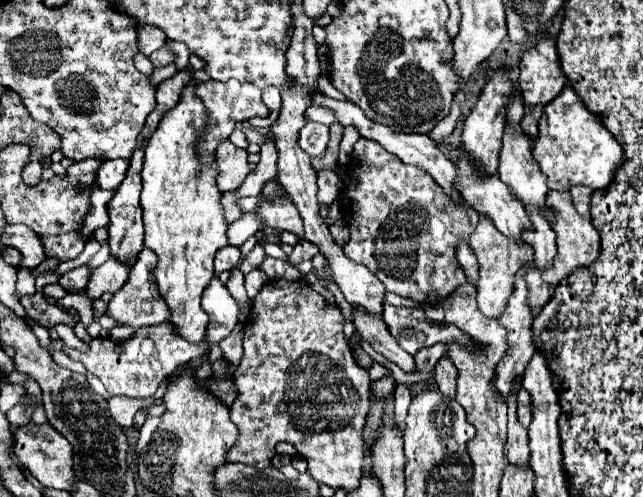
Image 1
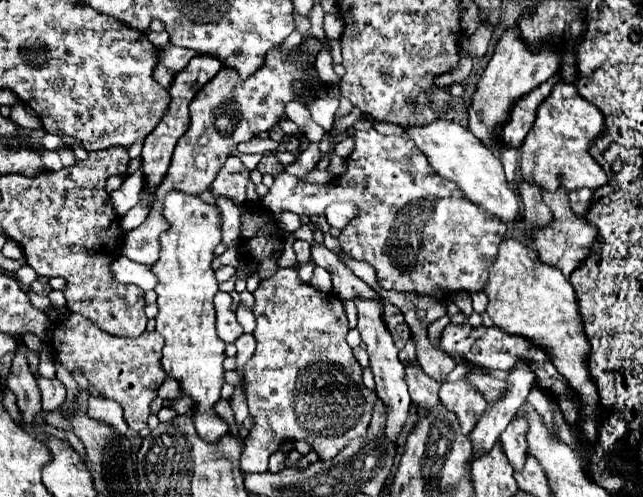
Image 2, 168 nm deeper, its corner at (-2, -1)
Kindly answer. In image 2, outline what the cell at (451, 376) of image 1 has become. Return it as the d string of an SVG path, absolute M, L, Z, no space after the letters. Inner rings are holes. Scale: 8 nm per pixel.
M467 380L443 382L439 390L439 398L447 410L453 410L457 414L461 430L465 434L469 434L475 428L487 404L485 398Z

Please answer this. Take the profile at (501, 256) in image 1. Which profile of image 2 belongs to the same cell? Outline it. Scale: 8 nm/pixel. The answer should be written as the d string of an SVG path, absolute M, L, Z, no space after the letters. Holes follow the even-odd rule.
M505 238L499 244L499 254L489 266L489 278L483 290L489 298L487 314L507 334L519 334L529 338L535 344L541 344L549 350L555 368L567 378L569 386L581 396L581 404L585 404L583 412L583 436L587 440L595 440L595 424L599 422L599 400L597 388L587 372L587 352L589 344L583 336L583 322L579 320L575 290L561 276L557 268L543 264L537 256L537 250L517 242L515 238Z

